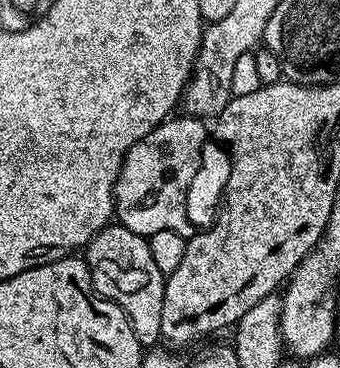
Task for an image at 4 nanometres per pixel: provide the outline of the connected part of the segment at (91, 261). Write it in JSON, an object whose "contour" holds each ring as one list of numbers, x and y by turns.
{"contour":[[112,222,87,243,85,259,93,286,99,295,121,306,140,346,158,345,161,340,161,302,165,277,153,263,147,237,138,236,122,224]]}

